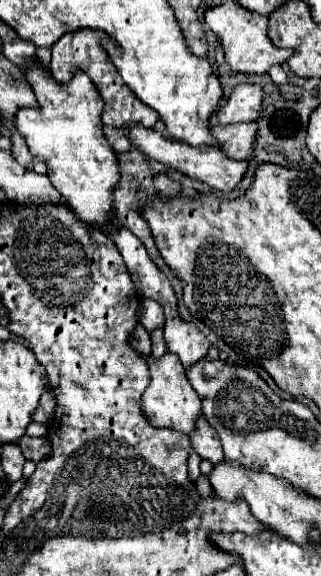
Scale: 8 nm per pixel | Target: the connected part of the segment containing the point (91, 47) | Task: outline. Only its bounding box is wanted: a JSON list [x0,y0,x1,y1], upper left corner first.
[51,30,157,128]

